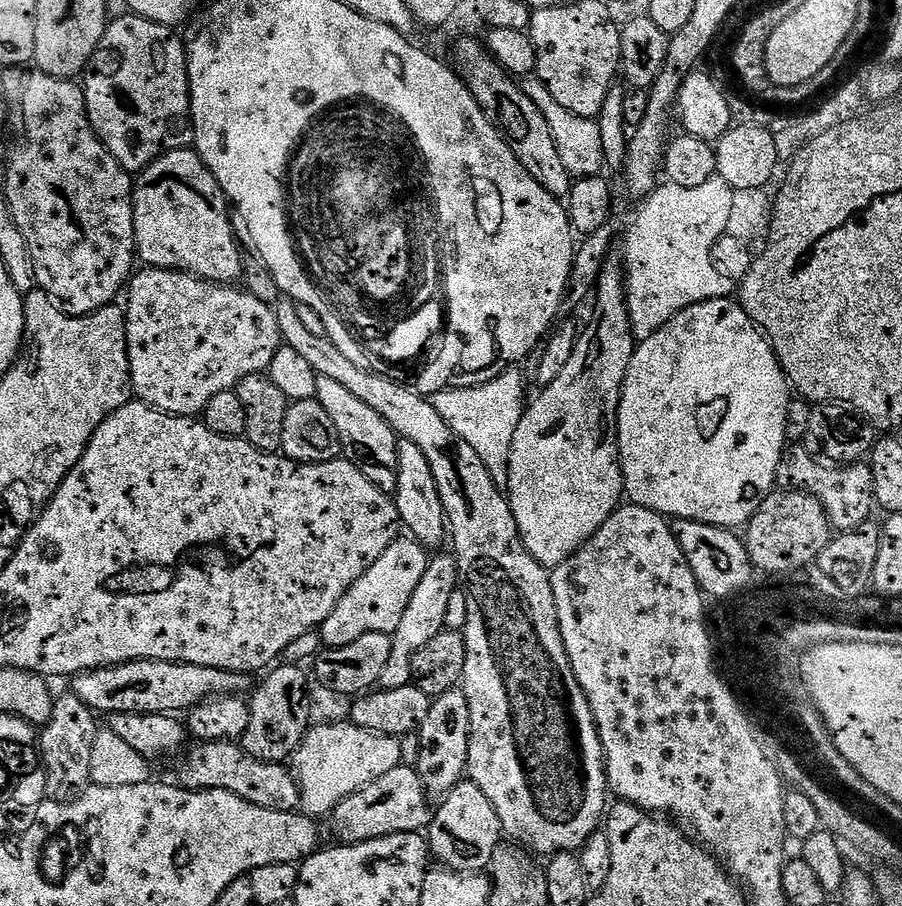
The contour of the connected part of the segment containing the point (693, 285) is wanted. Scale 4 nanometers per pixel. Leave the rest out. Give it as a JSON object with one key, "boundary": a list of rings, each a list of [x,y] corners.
{"boundary":[[[713,178],[689,188],[661,183],[641,204],[624,244],[622,263],[628,316],[636,338],[653,336],[663,324],[698,302],[728,298],[727,281],[708,268],[708,248],[712,248],[716,232],[724,228],[732,200],[728,200],[728,184]]]}

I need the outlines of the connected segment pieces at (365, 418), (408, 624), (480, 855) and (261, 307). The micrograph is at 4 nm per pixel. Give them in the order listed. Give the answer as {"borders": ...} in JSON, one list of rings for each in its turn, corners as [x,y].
{"borders":[[[[325,376],[316,377],[315,399],[320,401],[326,414],[330,414],[330,422],[334,422],[334,430],[340,439],[343,455],[360,468],[362,474],[366,474],[366,478],[374,482],[374,486],[378,486],[378,490],[389,494],[395,493],[398,443],[396,431],[379,414],[370,410],[370,406],[366,406],[362,398],[354,398],[354,394],[346,390],[346,386]]],[[[446,552],[438,557],[436,555],[429,561],[422,580],[410,598],[402,620],[391,635],[391,656],[382,672],[379,687],[382,690],[400,689],[409,687],[412,679],[412,662],[418,650],[432,641],[438,633],[445,629],[448,604],[450,598],[458,590],[460,584],[459,572],[455,557]]],[[[465,778],[459,784],[455,784],[441,800],[444,801],[441,802],[440,809],[438,807],[435,809],[434,815],[426,829],[429,853],[435,859],[437,856],[441,860],[439,863],[445,869],[463,873],[483,873],[491,865],[492,855],[502,844],[498,814],[495,813],[490,799],[486,798],[486,794],[476,785],[475,780]]],[[[147,266],[141,269],[126,288],[126,338],[132,391],[143,403],[169,416],[196,418],[214,394],[233,391],[247,376],[267,373],[274,354],[282,347],[276,309],[271,303],[243,292],[240,286],[210,284],[188,272]]]]}

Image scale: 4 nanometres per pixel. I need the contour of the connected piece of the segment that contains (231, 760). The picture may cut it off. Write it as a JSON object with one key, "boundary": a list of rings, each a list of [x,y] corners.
{"boundary":[[[200,742],[195,746],[197,748],[189,747],[186,755],[179,761],[181,762],[179,783],[183,787],[197,792],[230,790],[230,794],[238,794],[238,798],[246,798],[246,802],[254,802],[254,806],[262,806],[266,810],[294,812],[299,809],[300,787],[296,785],[295,775],[284,764],[262,762],[244,751],[236,742],[222,744]]]}

